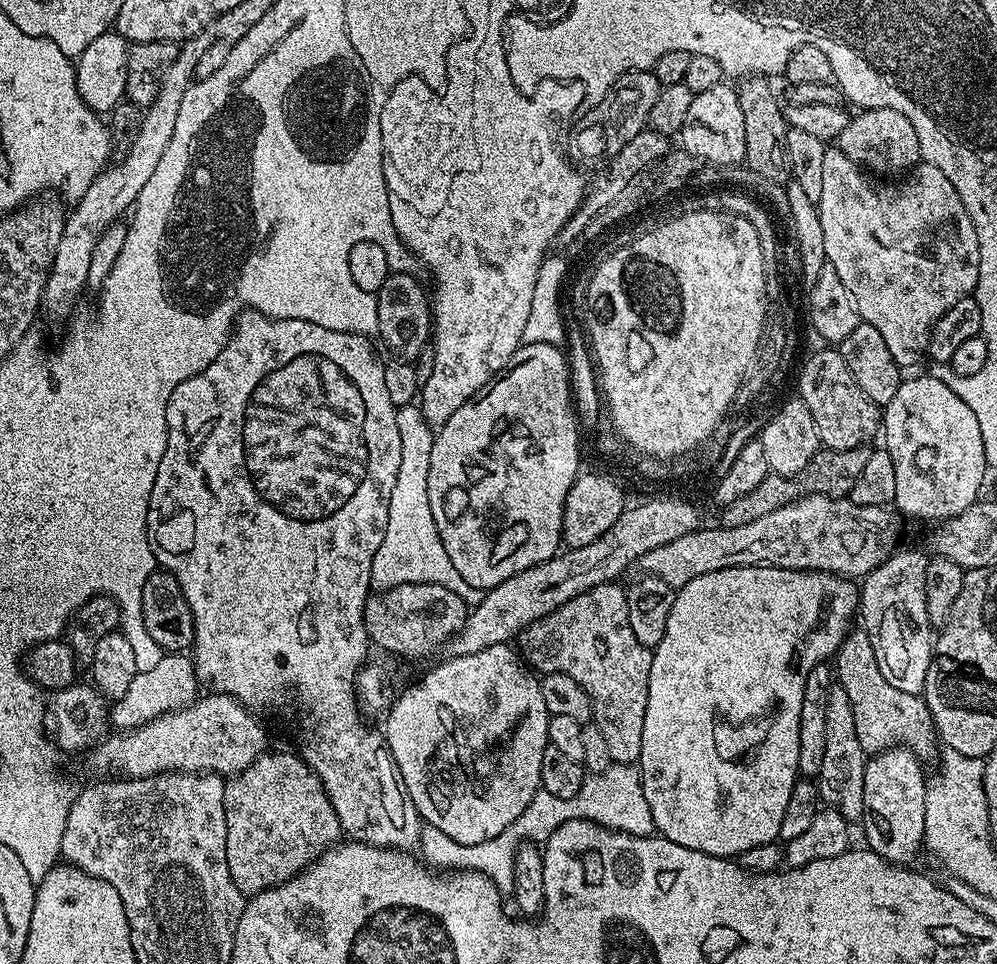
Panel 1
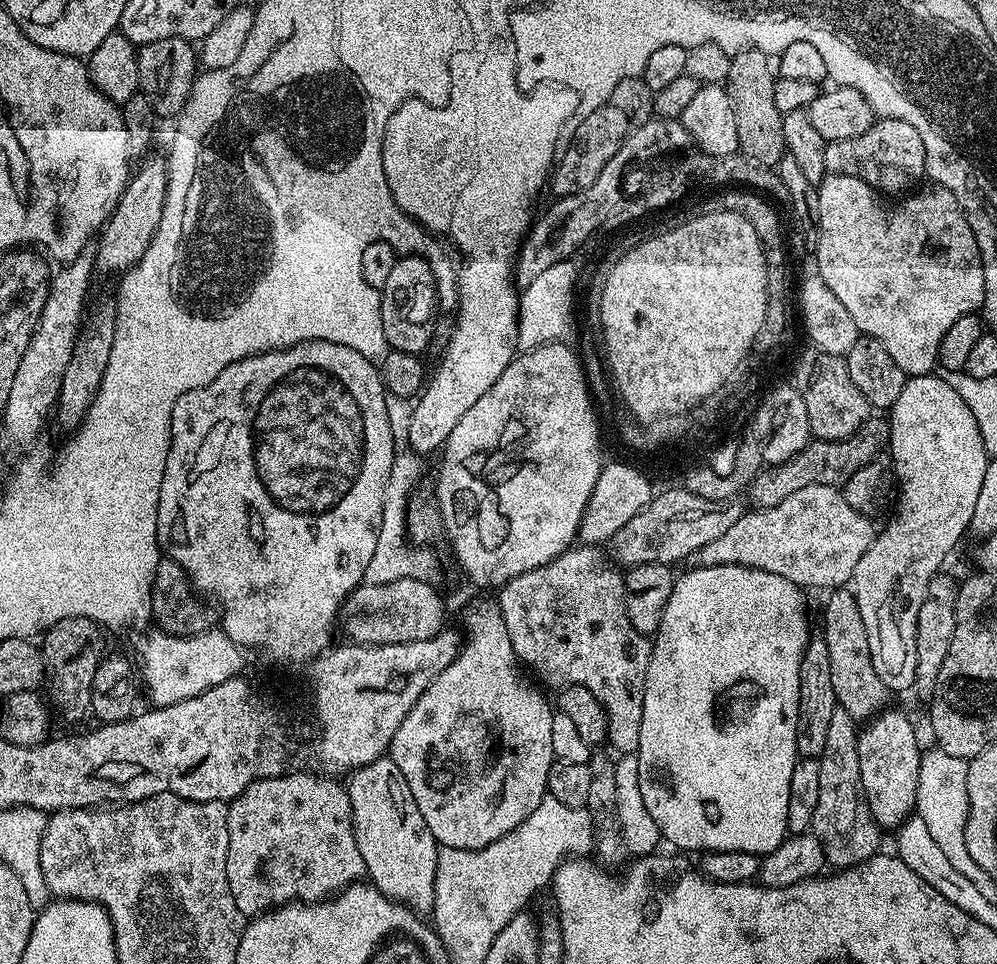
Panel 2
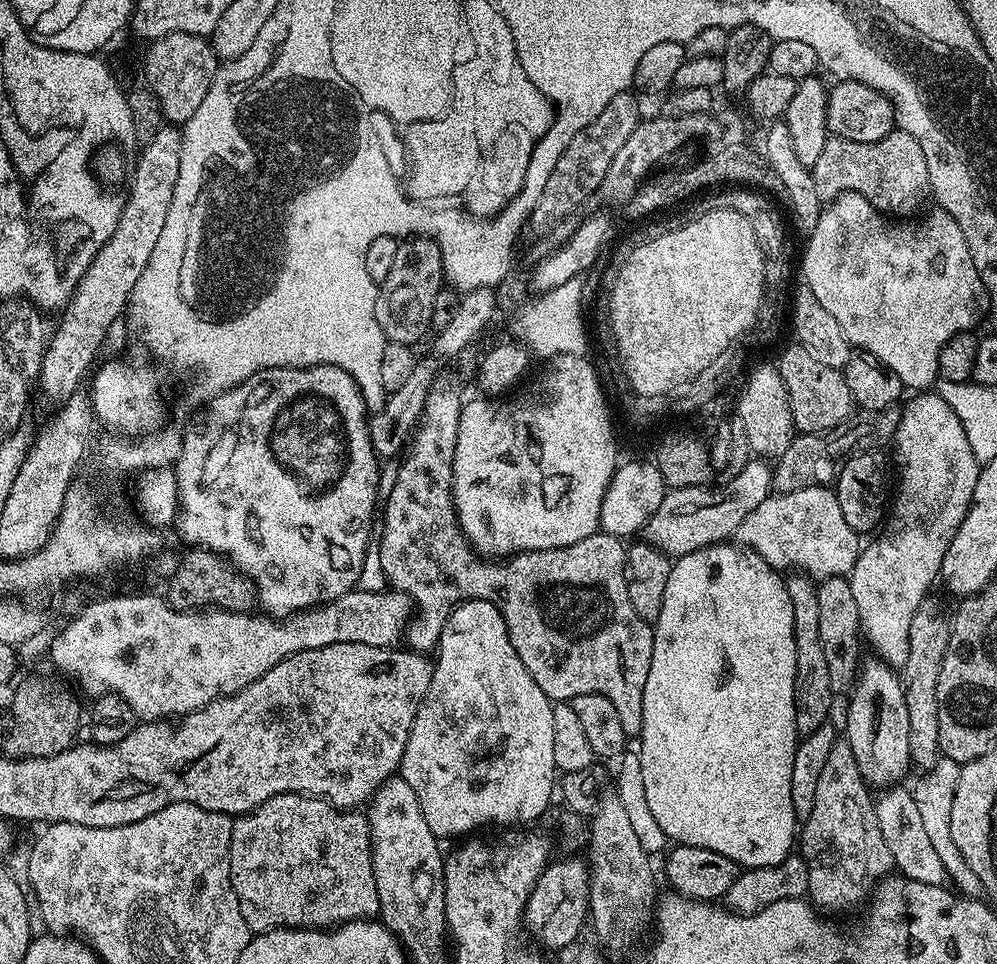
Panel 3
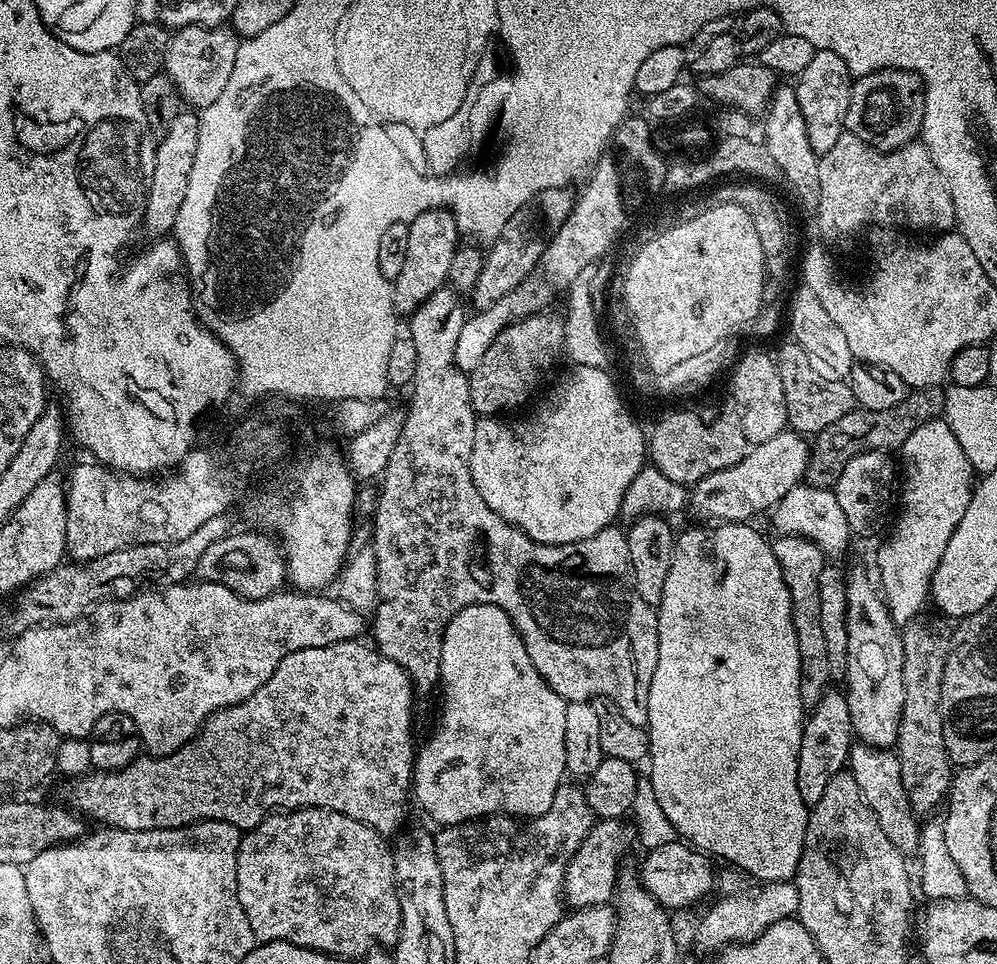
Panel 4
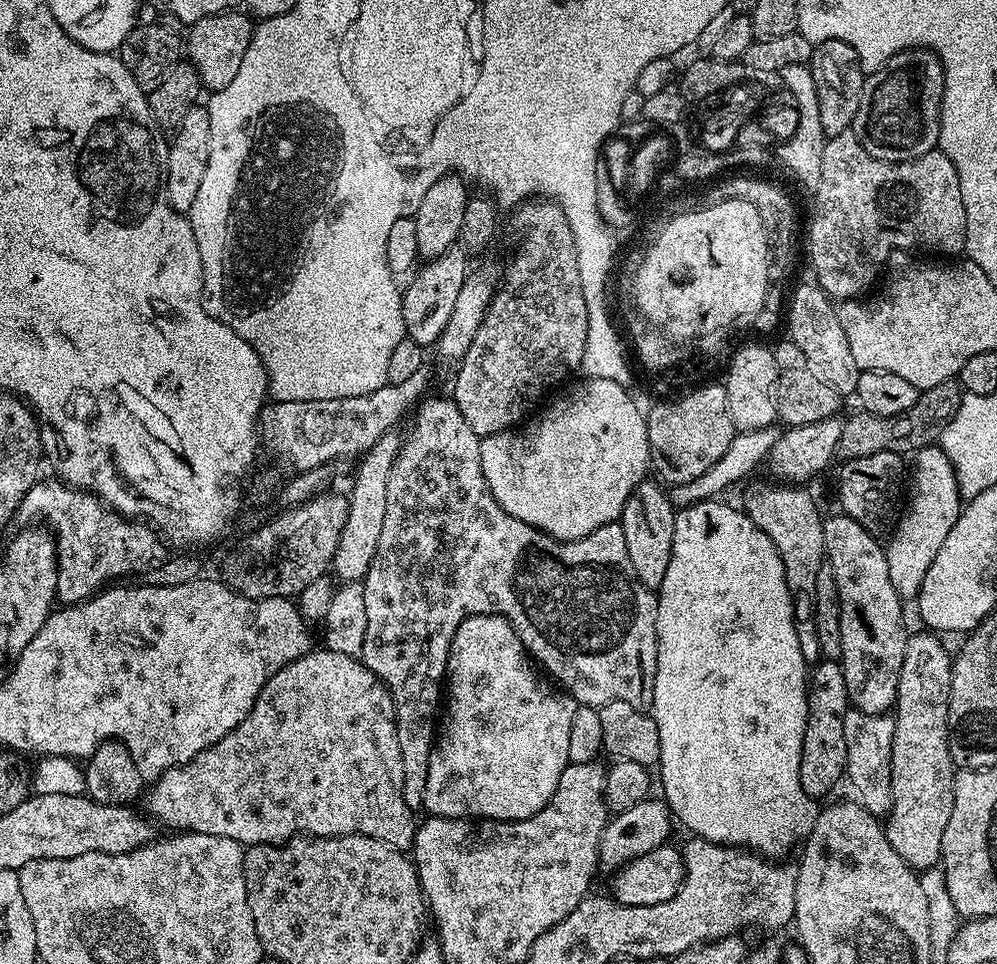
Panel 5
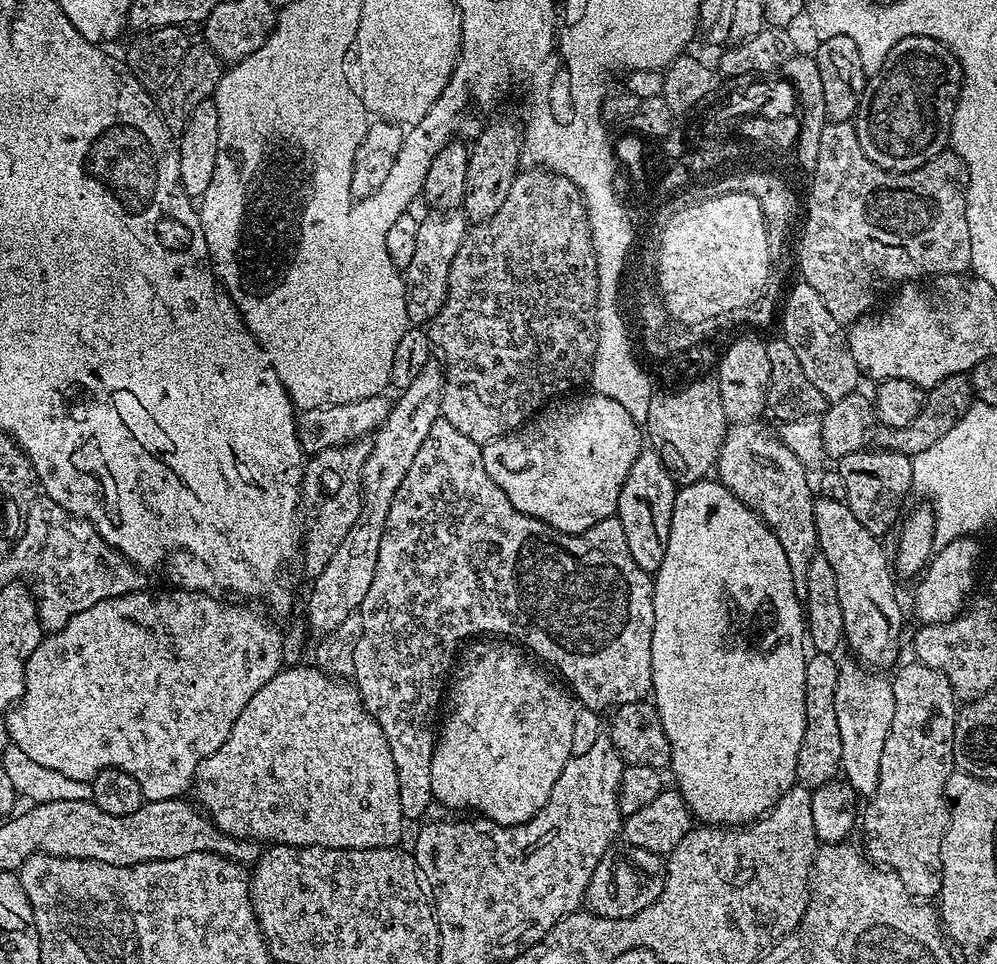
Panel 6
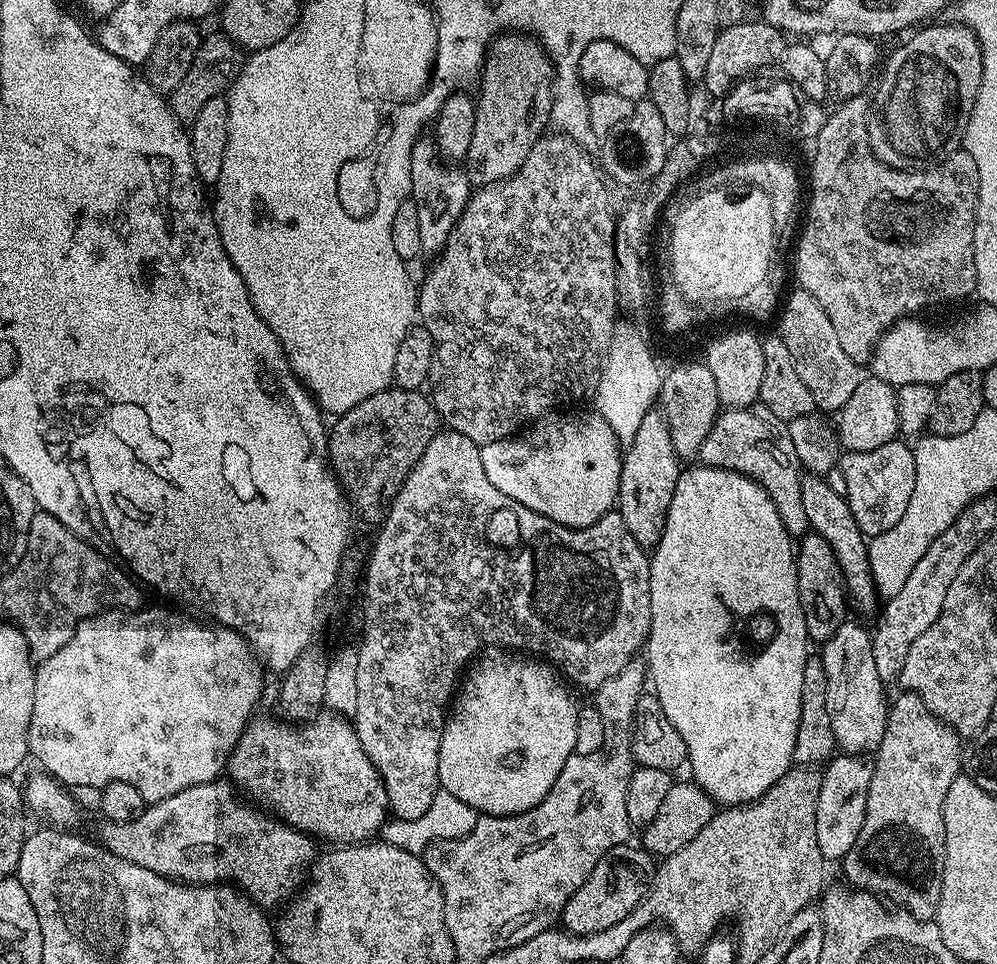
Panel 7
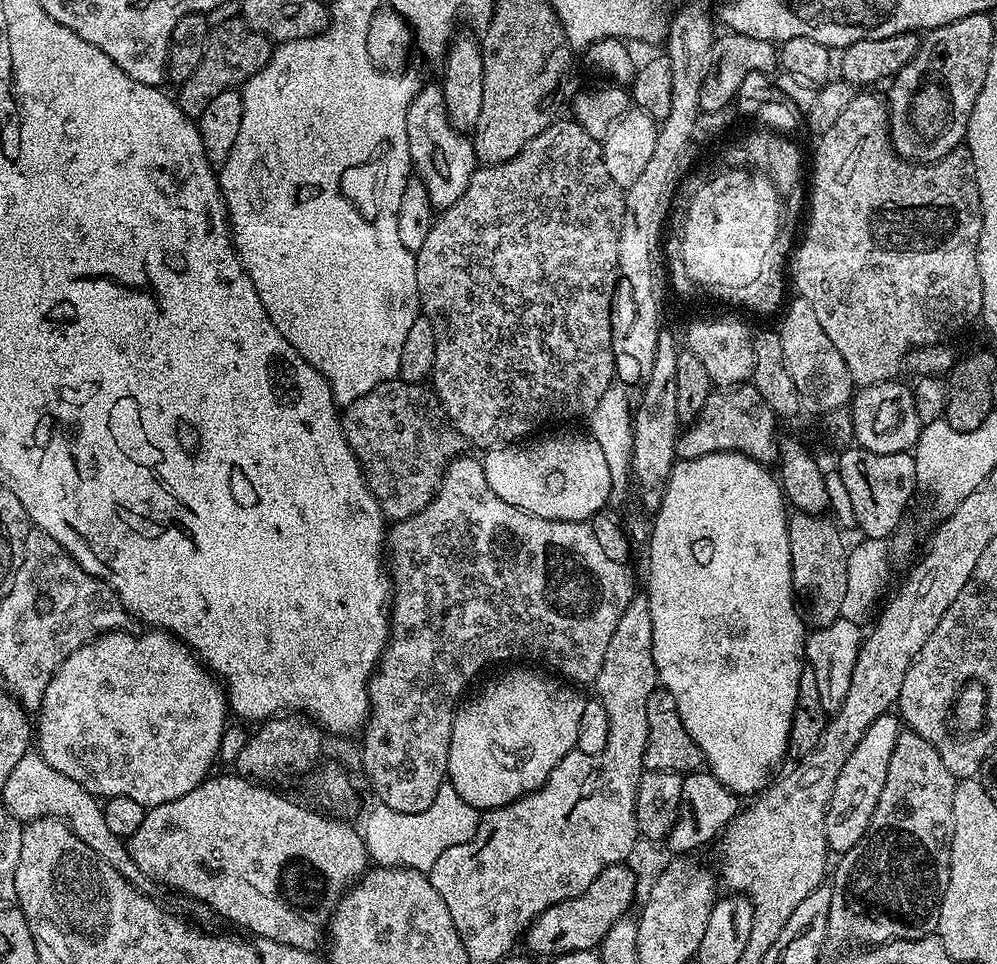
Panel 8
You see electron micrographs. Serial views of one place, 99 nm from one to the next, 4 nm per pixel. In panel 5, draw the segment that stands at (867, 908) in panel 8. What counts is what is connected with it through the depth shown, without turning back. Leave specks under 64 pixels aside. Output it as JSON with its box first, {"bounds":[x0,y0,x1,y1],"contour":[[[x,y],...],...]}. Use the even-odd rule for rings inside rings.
{"bounds":[884,630,954,870],"contour":[[[928,630],[909,635],[906,654],[902,658],[902,674],[898,678],[898,694],[894,705],[894,746],[892,747],[892,809],[888,811],[884,833],[890,846],[911,868],[923,870],[935,868],[941,863],[942,834],[946,834],[946,822],[950,822],[950,810],[954,810],[954,765],[948,745],[948,707],[950,706],[950,682],[952,681],[953,653],[944,649],[939,635]]]}

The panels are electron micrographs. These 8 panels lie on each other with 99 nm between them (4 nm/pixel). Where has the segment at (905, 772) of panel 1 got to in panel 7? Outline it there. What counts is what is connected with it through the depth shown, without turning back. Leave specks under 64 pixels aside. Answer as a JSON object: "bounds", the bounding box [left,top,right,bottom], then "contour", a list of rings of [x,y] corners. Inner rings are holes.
{"bounds":[802,475,877,612],"contour":[[[802,475],[802,503],[806,509],[808,527],[817,532],[826,542],[830,542],[830,550],[834,550],[834,558],[838,558],[838,566],[844,575],[844,587],[846,595],[860,612],[877,611],[876,580],[870,570],[870,558],[868,557],[868,540],[864,531],[854,522],[854,514],[850,510],[848,501],[840,496],[826,481],[825,477]]]}

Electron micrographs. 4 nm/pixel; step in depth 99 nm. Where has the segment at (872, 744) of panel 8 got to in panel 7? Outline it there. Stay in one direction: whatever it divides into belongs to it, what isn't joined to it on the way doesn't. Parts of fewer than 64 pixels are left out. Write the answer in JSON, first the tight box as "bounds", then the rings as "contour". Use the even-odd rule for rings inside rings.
{"bounds":[815,754,872,862],"contour":[[[840,754],[833,757],[821,773],[823,782],[819,787],[818,804],[815,807],[815,829],[818,848],[826,862],[841,861],[861,833],[872,777],[872,764],[865,760],[865,757],[858,754]]]}

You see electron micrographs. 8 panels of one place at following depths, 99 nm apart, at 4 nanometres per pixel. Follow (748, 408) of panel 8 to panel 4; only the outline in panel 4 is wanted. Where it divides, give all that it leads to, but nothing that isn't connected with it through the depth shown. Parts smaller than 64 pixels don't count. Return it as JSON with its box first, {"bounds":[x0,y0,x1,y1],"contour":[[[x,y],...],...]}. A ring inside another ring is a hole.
{"bounds":[771,535,832,710],"contour":[[[777,535],[771,541],[774,550],[774,558],[778,558],[782,578],[786,582],[786,590],[790,590],[790,610],[792,611],[792,621],[794,622],[794,638],[798,638],[798,658],[800,659],[800,700],[804,703],[805,709],[811,710],[822,698],[824,692],[829,691],[832,675],[830,666],[826,662],[826,641],[822,635],[822,610],[818,599],[818,578],[822,575],[822,570],[826,566],[824,552],[814,546],[801,536],[781,536]]]}

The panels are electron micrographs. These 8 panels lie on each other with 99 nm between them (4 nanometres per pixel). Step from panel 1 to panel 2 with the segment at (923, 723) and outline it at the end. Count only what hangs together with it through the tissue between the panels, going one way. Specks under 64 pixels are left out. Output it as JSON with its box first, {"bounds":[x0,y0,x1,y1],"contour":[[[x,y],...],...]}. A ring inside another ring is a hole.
{"bounds":[822,587,890,722],"contour":[[[851,587],[833,588],[827,593],[827,596],[828,601],[824,604],[822,635],[826,647],[830,649],[830,679],[834,685],[836,702],[858,722],[867,722],[889,707],[890,689],[884,685],[882,678],[878,678],[878,674],[874,670],[874,662],[870,658],[870,642],[866,638],[866,625],[862,623],[862,614],[858,610],[858,602],[854,598]]]}

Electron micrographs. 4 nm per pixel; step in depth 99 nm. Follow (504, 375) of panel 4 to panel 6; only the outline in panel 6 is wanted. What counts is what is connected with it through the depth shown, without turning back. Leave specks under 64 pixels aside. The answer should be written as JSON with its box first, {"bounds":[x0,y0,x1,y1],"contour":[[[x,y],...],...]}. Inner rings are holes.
{"bounds":[426,166,598,446],"contour":[[[528,166],[516,173],[516,181],[514,186],[510,186],[510,194],[506,194],[506,202],[502,202],[502,206],[498,212],[489,220],[481,220],[473,223],[469,227],[468,232],[462,238],[462,246],[458,246],[458,254],[454,254],[454,258],[450,262],[450,278],[448,279],[448,289],[446,290],[446,298],[442,302],[442,306],[438,310],[438,314],[433,316],[427,325],[426,331],[429,340],[432,341],[433,349],[438,350],[442,357],[444,365],[444,393],[442,394],[442,406],[440,407],[440,415],[446,421],[450,422],[450,426],[455,426],[459,432],[466,434],[466,438],[470,438],[474,443],[481,446],[489,444],[492,440],[497,440],[500,436],[506,436],[510,432],[515,432],[525,422],[532,419],[545,404],[563,397],[565,394],[571,393],[580,383],[587,381],[592,375],[592,360],[596,357],[596,347],[598,346],[598,318],[596,311],[598,310],[598,270],[596,269],[596,251],[592,245],[592,231],[588,225],[587,206],[584,204],[583,194],[578,186],[574,184],[568,177],[564,177],[561,173],[552,172],[548,168],[539,166]]]}

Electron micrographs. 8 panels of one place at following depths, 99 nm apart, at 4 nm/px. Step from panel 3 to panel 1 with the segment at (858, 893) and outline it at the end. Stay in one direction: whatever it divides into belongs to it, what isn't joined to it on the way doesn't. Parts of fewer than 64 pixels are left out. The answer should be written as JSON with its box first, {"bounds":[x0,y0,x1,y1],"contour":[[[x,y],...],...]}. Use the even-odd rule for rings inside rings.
{"bounds":[818,686,866,822],"contour":[[[834,686],[826,698],[826,754],[822,758],[818,787],[821,801],[829,808],[837,808],[850,822],[859,821],[864,814],[862,782],[865,763],[866,757],[854,727],[854,713],[850,711],[850,698],[846,690]]]}

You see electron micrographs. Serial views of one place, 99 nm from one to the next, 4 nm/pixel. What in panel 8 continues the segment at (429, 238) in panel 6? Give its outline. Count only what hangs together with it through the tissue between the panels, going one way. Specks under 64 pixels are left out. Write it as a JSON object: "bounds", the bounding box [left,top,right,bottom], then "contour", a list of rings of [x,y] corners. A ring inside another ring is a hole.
{"bounds":[404,83,478,210],"contour":[[[425,83],[415,98],[407,103],[404,121],[415,179],[426,186],[426,194],[430,194],[433,209],[443,210],[454,206],[454,202],[466,194],[466,186],[470,186],[478,161],[471,139],[459,132],[446,114],[443,87],[439,83]]]}

